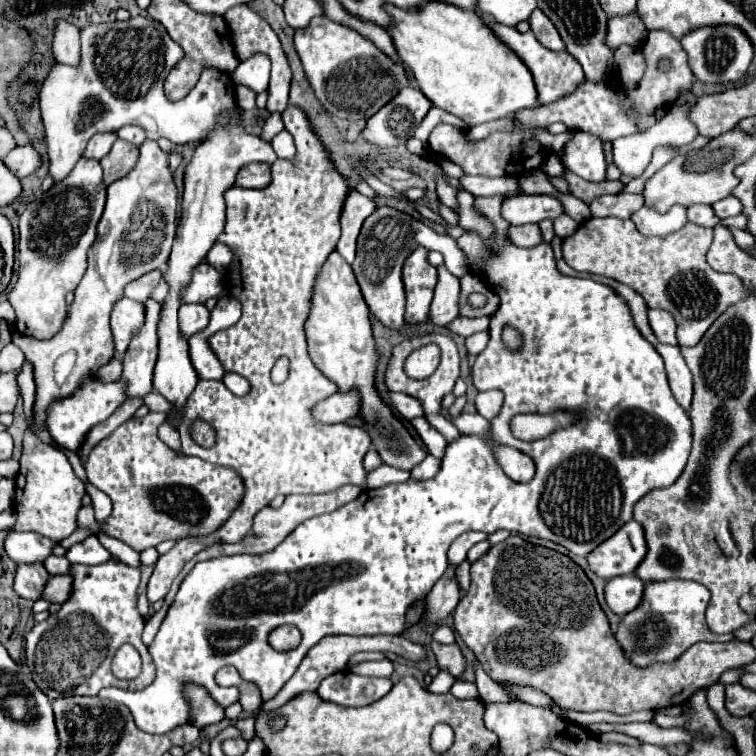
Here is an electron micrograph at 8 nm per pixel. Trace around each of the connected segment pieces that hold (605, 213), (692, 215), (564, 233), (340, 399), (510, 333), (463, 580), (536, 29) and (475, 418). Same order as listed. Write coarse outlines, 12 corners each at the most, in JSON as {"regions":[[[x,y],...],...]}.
{"regions":[[[601,195],[591,203],[593,217],[629,219],[643,207],[641,195]],[[693,205],[687,219],[701,227],[715,227],[717,215],[711,207]],[[563,214],[553,221],[555,235],[564,239],[579,225]],[[357,389],[335,393],[313,413],[321,423],[359,417]],[[506,326],[503,329],[503,343],[517,351],[521,347],[519,331]],[[467,559],[457,567],[457,581],[463,593],[469,589]],[[539,9],[529,23],[537,41],[551,51],[565,51],[561,35]],[[461,413],[451,423],[461,435],[487,437],[491,423],[479,413]]]}

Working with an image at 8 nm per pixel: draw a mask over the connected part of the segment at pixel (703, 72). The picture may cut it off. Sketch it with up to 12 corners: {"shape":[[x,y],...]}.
{"shape":[[735,27],[691,31],[681,45],[695,79],[743,81],[753,45]]}

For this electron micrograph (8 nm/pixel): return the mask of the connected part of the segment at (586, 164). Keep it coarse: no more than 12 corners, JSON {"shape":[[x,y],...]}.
{"shape":[[575,133],[559,151],[565,171],[605,179],[603,143]]}

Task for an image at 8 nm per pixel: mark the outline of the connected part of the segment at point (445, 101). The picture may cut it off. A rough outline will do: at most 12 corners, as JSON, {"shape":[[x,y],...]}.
{"shape":[[389,7],[397,53],[473,127],[539,105],[473,11]]}

